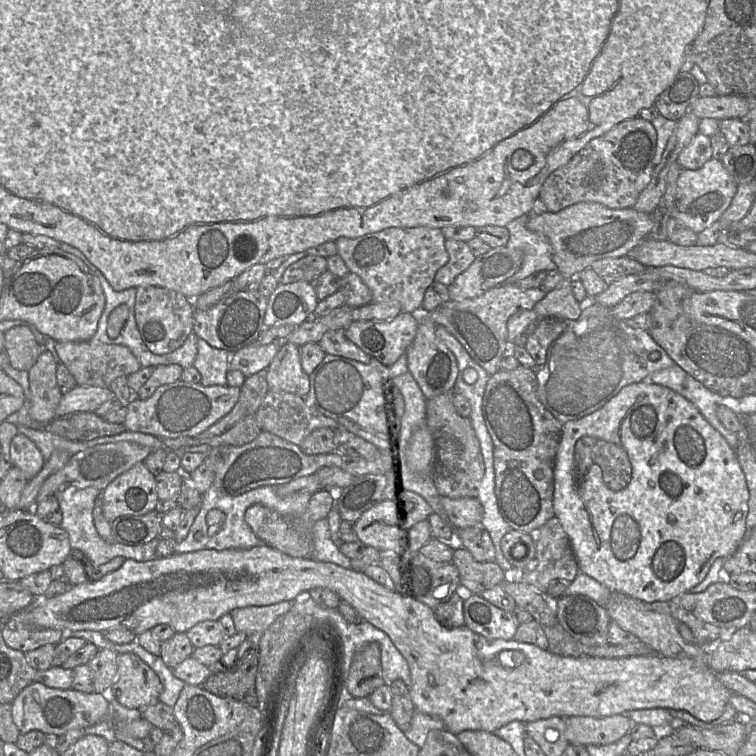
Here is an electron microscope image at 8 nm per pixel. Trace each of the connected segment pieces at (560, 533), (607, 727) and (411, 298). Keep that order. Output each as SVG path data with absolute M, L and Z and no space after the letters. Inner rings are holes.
M553 516L537 531L534 531L534 535L536 544L535 562L525 571L519 581L533 586L537 591L544 594L554 580L563 580L566 583L574 581L580 570L571 548L569 537L559 519Z
M626 714L605 718L572 716L564 719L565 735L574 745L608 745L624 737L634 724Z
M419 226L390 227L358 238L339 238L335 243L337 254L343 259L349 271L358 275L370 289L371 303L394 305L400 307L402 312L420 315L426 290L434 283L437 271L448 262L449 255L445 248L445 241L440 228Z

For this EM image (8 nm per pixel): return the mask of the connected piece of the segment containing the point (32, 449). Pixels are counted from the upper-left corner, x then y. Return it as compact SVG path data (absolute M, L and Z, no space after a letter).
M22 433L12 439L10 457L13 466L19 468L28 480L39 473L45 462L36 444Z

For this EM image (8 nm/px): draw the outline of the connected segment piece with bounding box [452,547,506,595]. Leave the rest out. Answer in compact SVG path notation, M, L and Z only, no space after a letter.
M464 547L456 548L452 562L459 570L460 583L473 594L503 583L505 571L496 562L478 562Z

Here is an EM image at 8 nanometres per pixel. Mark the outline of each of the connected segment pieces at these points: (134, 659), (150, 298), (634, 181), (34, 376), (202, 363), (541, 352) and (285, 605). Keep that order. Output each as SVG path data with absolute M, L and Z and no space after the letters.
M123 653L118 654L118 675L110 690L124 707L143 710L159 701L163 684L155 671L140 657Z
M139 286L136 288L135 320L148 349L157 355L171 353L183 346L193 332L193 300L168 288Z
M639 116L625 120L589 141L567 164L553 171L543 183L538 197L544 201L549 212L558 212L579 202L597 202L612 209L631 208L651 181L656 143L657 132L650 121Z
M47 349L28 371L30 389L29 415L36 422L47 425L57 417L62 392L57 383L58 363Z
M198 340L198 355L194 367L201 374L201 384L204 386L228 386L227 372L231 353L212 347L205 340Z
M552 317L539 319L540 324L527 337L525 348L535 360L536 365L542 366L546 362L549 347L565 332L568 322Z
M296 598L267 606L237 608L230 612L230 616L238 632L244 632L246 637L257 638L297 602Z

